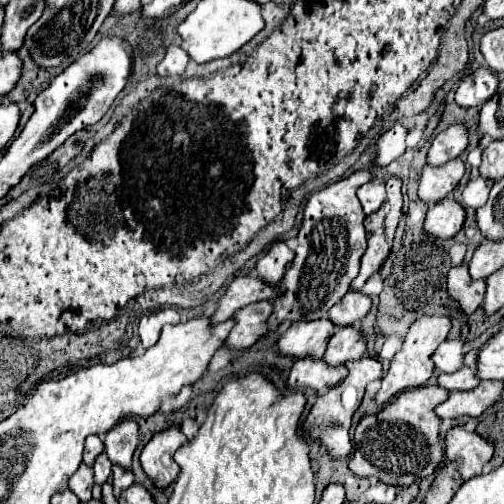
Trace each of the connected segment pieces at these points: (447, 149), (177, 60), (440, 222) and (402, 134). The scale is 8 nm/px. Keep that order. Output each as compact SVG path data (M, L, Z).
M464 123L450 125L448 129L440 131L434 137L432 147L428 151L428 163L440 165L444 161L450 161L452 157L458 157L466 147L468 147L468 131Z
M170 45L164 59L158 63L156 67L156 73L160 77L166 77L166 75L182 75L186 65L188 65L190 57L188 53L182 49L182 47L176 47L176 45Z
M446 197L428 209L424 229L434 237L452 239L462 229L464 219L466 219L464 207L456 199Z
M396 123L390 131L386 131L378 139L378 151L376 151L376 165L388 165L394 159L398 159L406 151L406 127Z

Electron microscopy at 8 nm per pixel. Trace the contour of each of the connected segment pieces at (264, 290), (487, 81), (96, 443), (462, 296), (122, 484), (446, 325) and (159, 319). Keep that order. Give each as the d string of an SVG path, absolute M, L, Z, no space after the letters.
M246 275L246 277L236 277L226 295L220 299L220 305L216 309L216 313L212 315L212 323L222 323L228 321L238 309L250 305L250 303L258 303L262 299L270 299L274 301L276 297L282 295L284 289L274 287L264 283L262 279L254 277L254 275Z
M482 65L474 73L470 73L468 77L462 79L462 83L456 91L456 103L460 107L484 105L484 101L488 101L496 93L498 83L500 81L498 81L496 73L488 65Z
M90 435L88 439L86 439L86 443L84 443L84 463L86 465L92 465L94 463L94 459L100 455L104 451L104 443L102 443L102 439L98 437L98 435Z
M462 261L458 267L448 271L448 293L454 297L466 315L474 313L484 299L486 283L482 279L472 279L468 275L468 263Z
M112 465L112 477L114 477L112 485L116 497L120 497L120 493L134 483L134 473L130 469L120 469L120 465Z
M432 315L432 317L420 317L420 319L416 319L412 323L412 327L410 327L410 331L408 331L408 335L404 339L402 349L392 357L390 369L382 377L382 387L376 393L376 403L378 405L388 403L400 391L406 391L406 389L412 389L412 387L420 387L420 385L424 385L430 379L430 375L434 371L432 353L446 339L448 331L450 331L450 319L448 317L436 317L436 315Z
M166 307L166 309L154 311L150 315L144 315L140 319L140 339L142 339L144 349L152 347L158 341L160 329L166 323L180 323L180 313L176 309L172 309L172 307Z

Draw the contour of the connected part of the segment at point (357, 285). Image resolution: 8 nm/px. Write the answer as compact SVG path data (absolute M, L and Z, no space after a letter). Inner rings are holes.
M392 177L386 183L386 193L388 195L386 195L386 201L382 203L382 207L376 213L366 215L366 219L364 219L368 249L362 255L360 273L352 281L352 289L362 289L366 279L374 271L380 269L380 265L384 263L384 259L390 253L394 231L396 231L398 219L402 217L402 193L400 193L400 187L402 187L402 181L398 177Z

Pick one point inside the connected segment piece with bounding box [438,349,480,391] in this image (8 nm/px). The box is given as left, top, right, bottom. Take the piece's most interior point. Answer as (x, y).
(464, 379)

